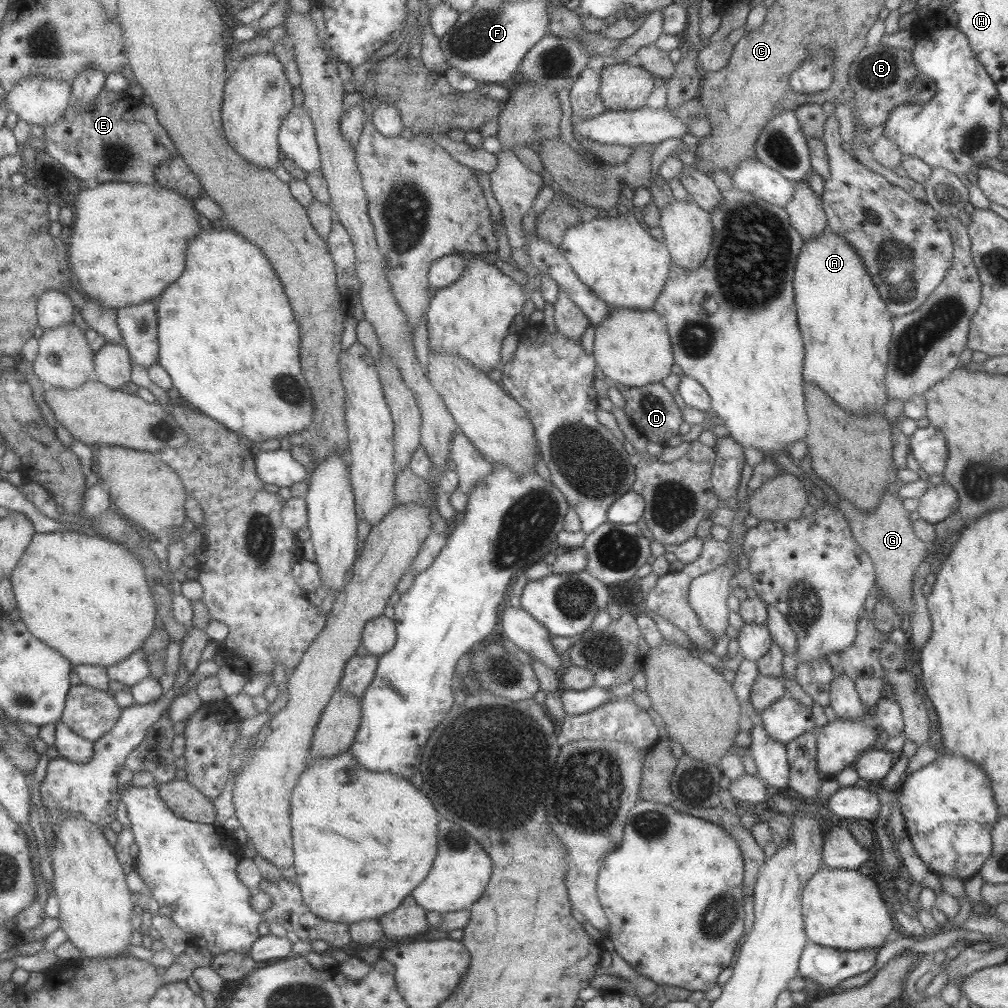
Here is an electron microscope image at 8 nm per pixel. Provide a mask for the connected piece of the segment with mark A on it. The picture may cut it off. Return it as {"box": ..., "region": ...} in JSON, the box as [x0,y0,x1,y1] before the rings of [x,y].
{"box":[793,229,894,414],"region":[[[824,229],[815,238],[804,240],[793,274],[796,322],[804,346],[803,382],[817,384],[823,394],[827,394],[847,414],[884,414],[888,400],[883,375],[887,367],[887,348],[892,341],[894,316],[886,309],[860,256],[846,240]]]}

